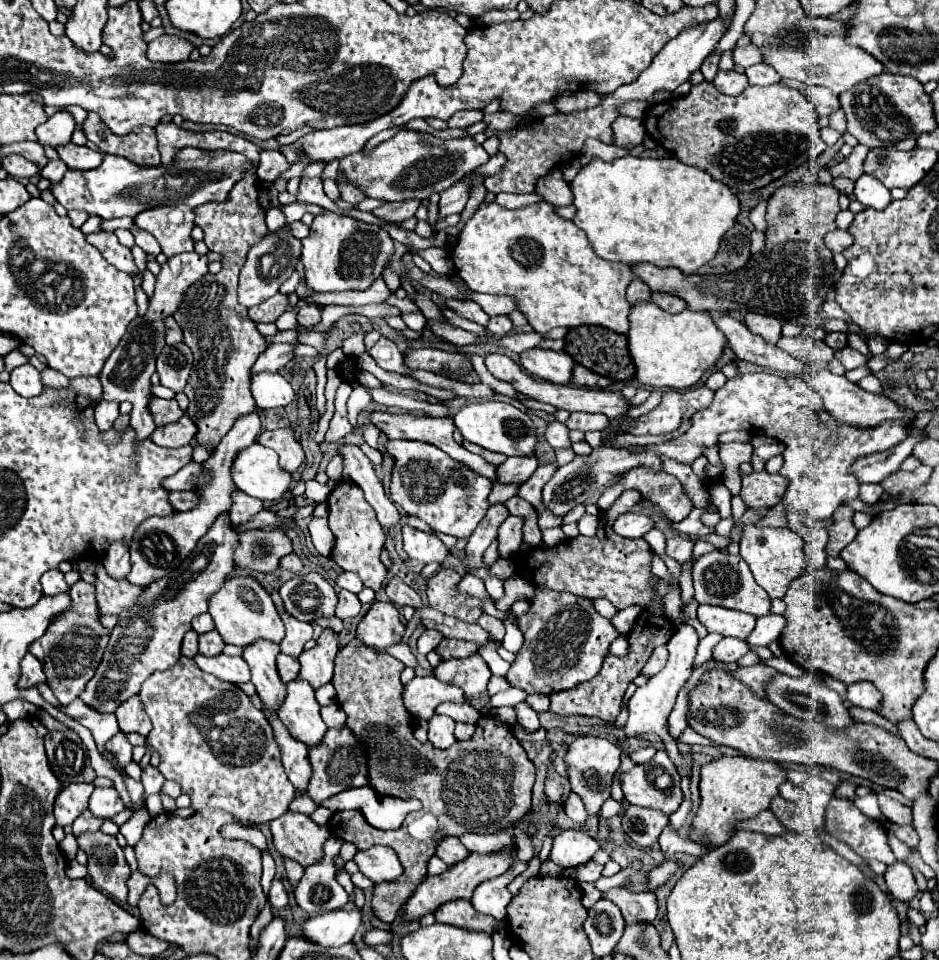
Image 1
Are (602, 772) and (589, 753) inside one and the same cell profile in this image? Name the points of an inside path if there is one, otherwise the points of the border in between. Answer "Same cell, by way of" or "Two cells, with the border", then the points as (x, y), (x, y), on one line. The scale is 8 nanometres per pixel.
Same cell, by way of (598, 763)

